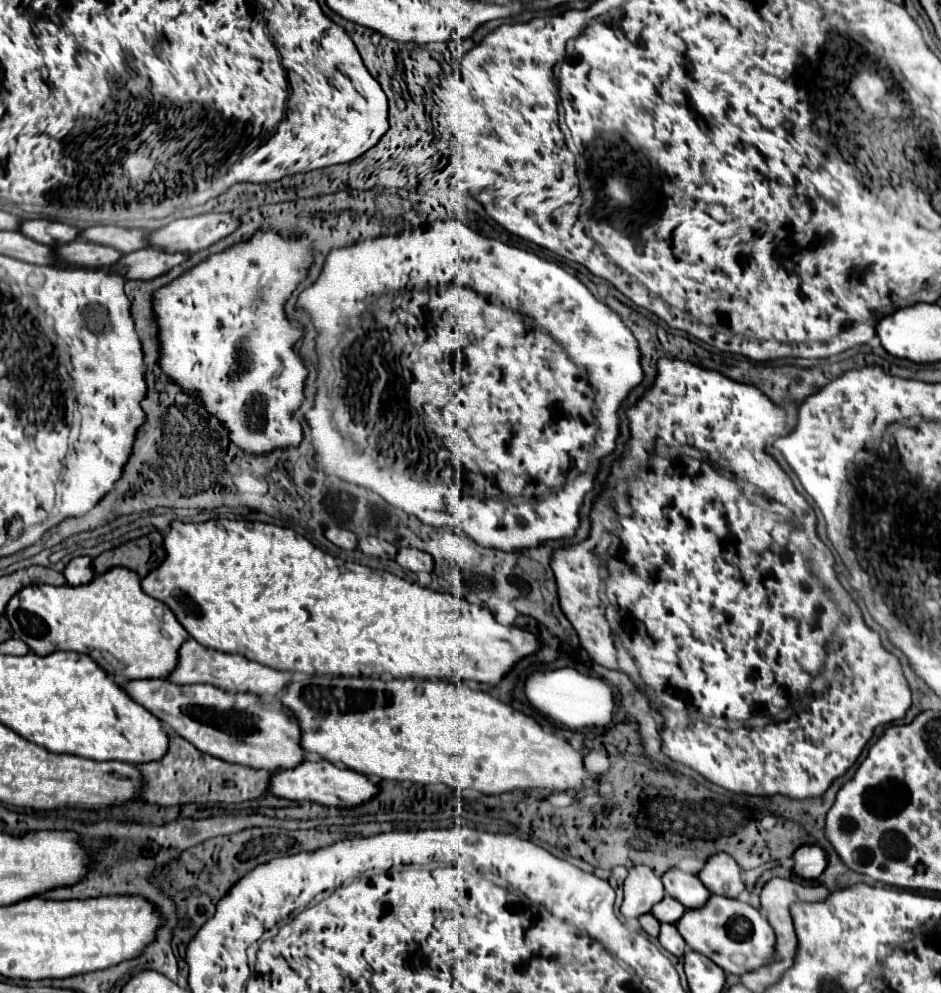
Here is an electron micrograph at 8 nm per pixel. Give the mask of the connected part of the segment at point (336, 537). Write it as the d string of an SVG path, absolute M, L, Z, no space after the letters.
M331 526L325 530L325 538L343 550L355 550L357 548L357 536L345 528Z

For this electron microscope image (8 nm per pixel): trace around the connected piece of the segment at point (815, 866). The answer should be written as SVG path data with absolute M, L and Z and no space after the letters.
M805 844L801 848L795 850L793 854L795 860L795 874L801 876L803 880L817 880L827 864L827 856L825 850L817 844Z

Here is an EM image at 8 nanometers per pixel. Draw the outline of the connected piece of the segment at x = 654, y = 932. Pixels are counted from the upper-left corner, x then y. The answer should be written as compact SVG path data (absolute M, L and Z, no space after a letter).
M643 914L641 918L639 918L639 922L641 922L641 928L649 934L649 936L659 936L659 920L653 916L653 914Z

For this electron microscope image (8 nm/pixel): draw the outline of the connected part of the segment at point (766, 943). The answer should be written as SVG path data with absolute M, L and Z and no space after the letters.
M711 896L705 906L685 910L677 922L677 930L691 950L711 958L725 972L739 976L763 966L775 950L775 934L769 922L751 904L725 896Z

